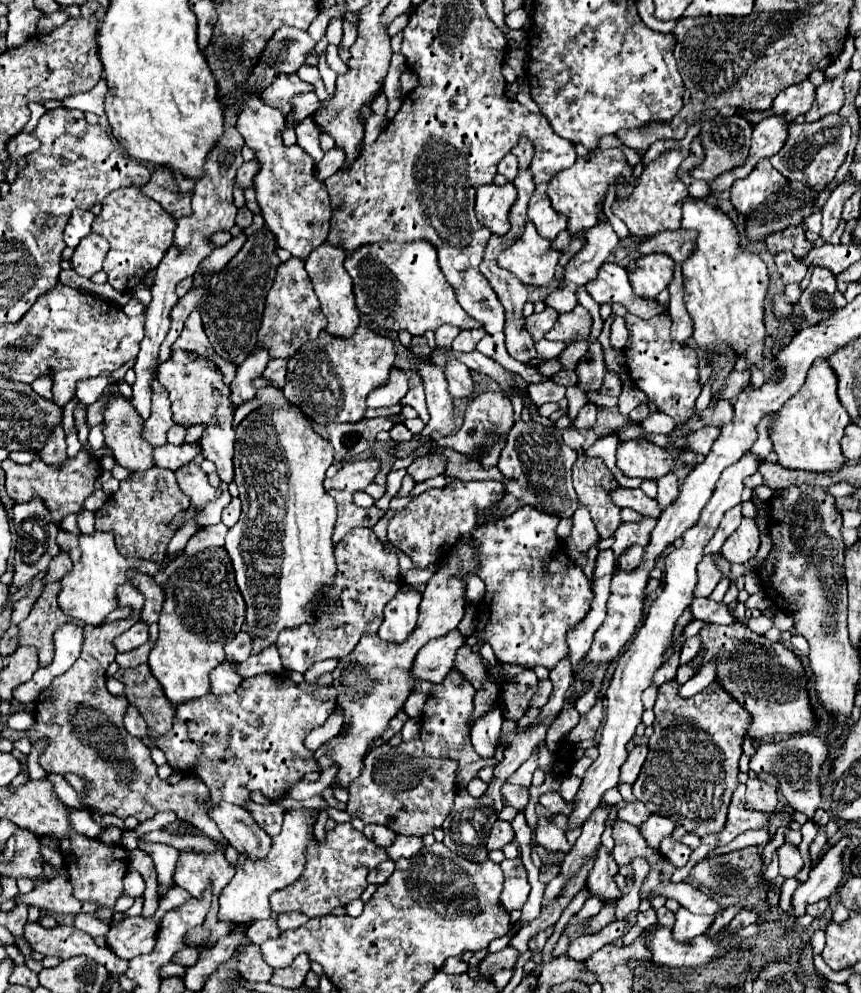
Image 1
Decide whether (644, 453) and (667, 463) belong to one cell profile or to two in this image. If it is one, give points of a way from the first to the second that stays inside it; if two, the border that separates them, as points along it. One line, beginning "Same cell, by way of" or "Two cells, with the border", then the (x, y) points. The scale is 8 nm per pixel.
Same cell, by way of (654, 462)

